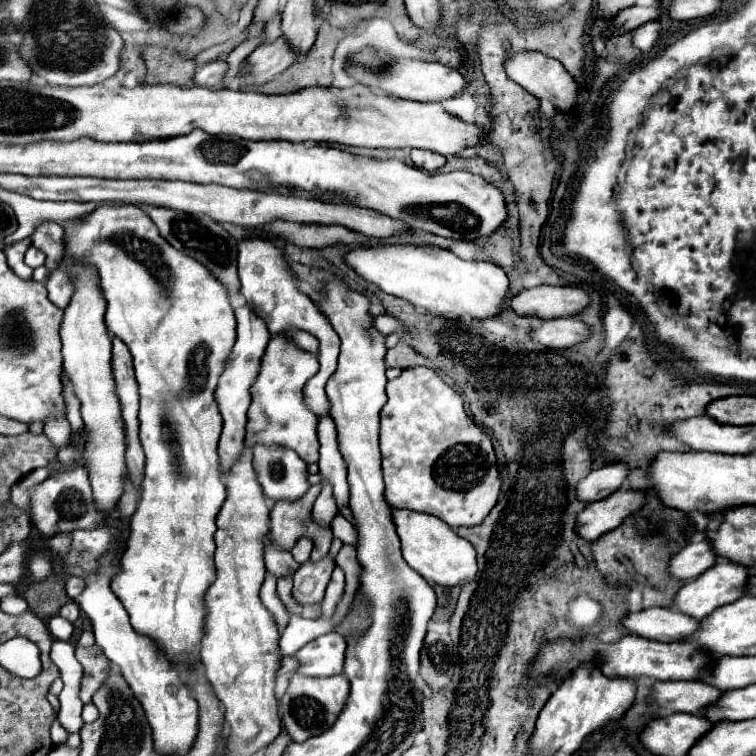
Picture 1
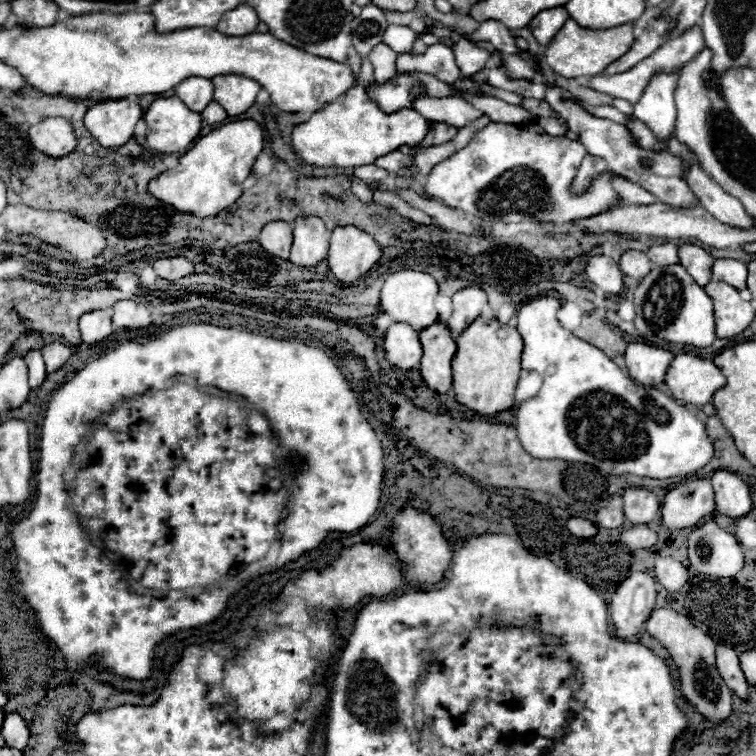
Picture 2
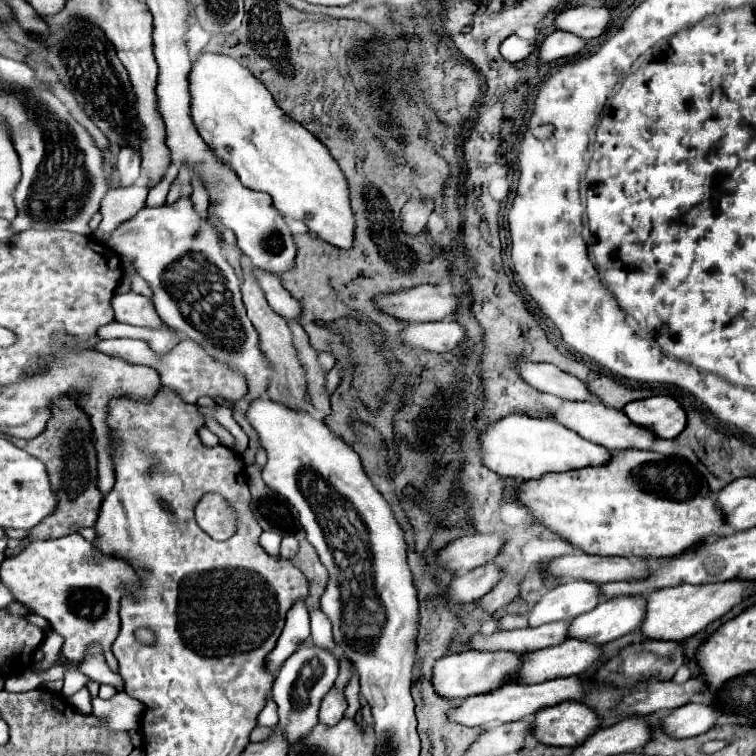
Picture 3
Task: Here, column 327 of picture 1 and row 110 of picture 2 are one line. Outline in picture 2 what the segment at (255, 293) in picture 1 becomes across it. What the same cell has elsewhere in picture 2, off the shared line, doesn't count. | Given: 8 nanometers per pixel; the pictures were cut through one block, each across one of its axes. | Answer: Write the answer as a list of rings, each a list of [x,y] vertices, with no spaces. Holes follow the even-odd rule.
[[[368,60],[362,62],[358,84],[344,96],[314,112],[308,122],[292,128],[292,150],[310,166],[354,168],[372,164],[376,158],[394,152],[402,144],[418,144],[428,132],[428,120],[412,108],[402,108],[386,114],[368,98],[368,86],[374,84],[374,70]]]

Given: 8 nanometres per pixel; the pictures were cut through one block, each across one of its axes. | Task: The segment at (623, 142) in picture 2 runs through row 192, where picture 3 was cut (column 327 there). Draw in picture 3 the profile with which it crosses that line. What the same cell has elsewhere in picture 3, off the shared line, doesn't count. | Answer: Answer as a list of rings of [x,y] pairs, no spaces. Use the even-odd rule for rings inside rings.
[[[300,646],[280,668],[274,688],[272,688],[272,700],[278,704],[280,722],[274,728],[258,728],[258,732],[252,730],[250,742],[264,742],[272,736],[274,730],[280,730],[288,742],[288,746],[294,746],[298,740],[306,738],[312,728],[318,724],[318,710],[322,698],[330,692],[334,686],[334,680],[338,676],[338,660],[332,652],[322,650],[318,646],[306,648]]]

